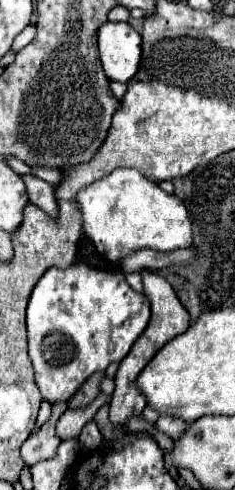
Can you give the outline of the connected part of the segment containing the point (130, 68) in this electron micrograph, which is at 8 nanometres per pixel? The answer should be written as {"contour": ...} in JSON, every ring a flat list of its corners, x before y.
{"contour":[[107,21,101,25,97,31,97,47,107,79,127,83,137,73,141,57,141,35,127,21]]}

